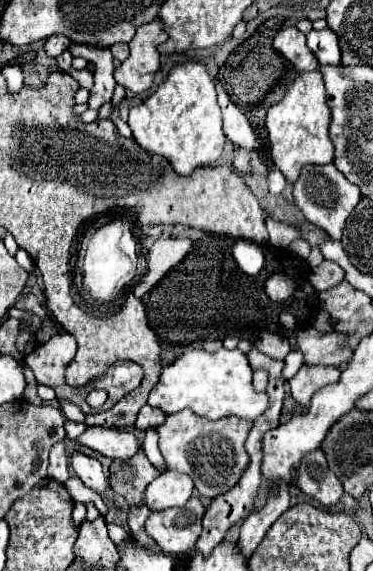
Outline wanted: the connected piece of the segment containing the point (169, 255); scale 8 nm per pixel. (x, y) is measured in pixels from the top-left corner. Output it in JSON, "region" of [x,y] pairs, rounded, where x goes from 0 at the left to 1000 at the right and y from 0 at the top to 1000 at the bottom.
{"region":[[[418,419],[397,440],[397,478],[359,499],[354,513],[375,524],[397,513],[440,482],[450,482],[520,433],[515,419]]]}

